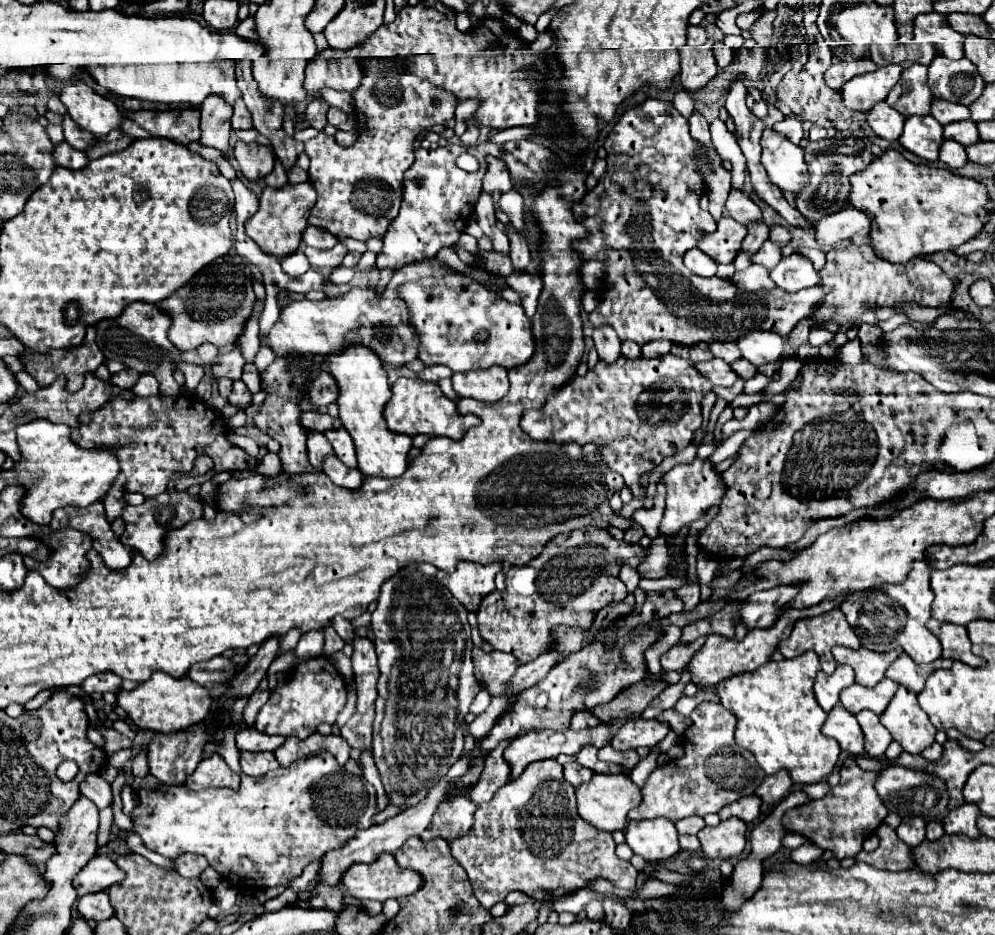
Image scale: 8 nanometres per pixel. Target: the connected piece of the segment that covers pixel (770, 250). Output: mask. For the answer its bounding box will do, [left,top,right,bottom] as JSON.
[751,240,781,268]

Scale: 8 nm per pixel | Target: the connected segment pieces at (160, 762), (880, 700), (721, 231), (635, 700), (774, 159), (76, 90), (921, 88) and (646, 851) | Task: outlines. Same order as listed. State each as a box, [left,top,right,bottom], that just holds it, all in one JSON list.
[[147,724,207,786],[841,678,899,714],[699,218,747,264],[593,674,669,720],[761,128,809,194],[61,82,125,136],[889,64,933,116],[625,818,681,862]]

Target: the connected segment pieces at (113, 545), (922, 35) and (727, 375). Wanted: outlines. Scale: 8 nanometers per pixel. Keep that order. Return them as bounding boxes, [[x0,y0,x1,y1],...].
[[49,502,133,570],[915,12,963,58],[695,358,739,386]]

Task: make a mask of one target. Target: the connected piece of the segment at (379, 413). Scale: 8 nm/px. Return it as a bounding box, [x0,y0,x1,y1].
[325,346,413,478]

